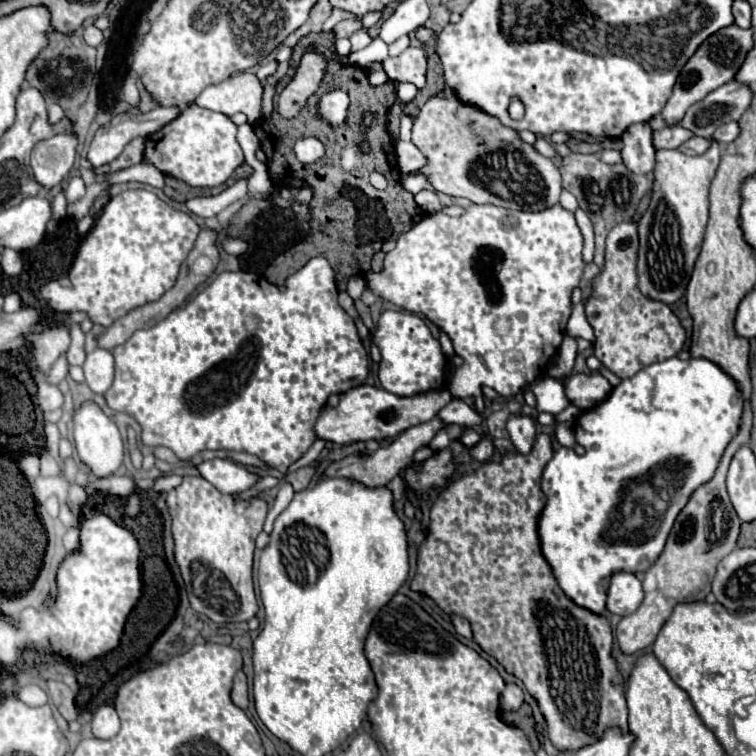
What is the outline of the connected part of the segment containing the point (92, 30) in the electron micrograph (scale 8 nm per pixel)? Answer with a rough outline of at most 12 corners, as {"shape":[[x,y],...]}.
{"shape":[[94,25],[84,27],[84,41],[92,47],[102,43],[102,31]]}

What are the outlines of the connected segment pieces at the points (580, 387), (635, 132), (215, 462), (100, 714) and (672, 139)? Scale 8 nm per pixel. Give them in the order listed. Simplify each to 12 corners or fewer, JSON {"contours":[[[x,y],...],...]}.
{"contours":[[[600,373],[564,379],[566,399],[582,410],[606,399],[612,385]],[[652,129],[622,135],[622,159],[634,173],[654,169]],[[228,459],[198,465],[222,493],[242,493],[258,475]],[[100,705],[92,719],[92,733],[110,739],[120,731],[114,705]],[[682,127],[654,131],[654,147],[676,149],[690,135]]]}

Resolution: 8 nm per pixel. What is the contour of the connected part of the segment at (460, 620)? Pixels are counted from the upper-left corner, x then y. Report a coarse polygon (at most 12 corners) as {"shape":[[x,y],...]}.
{"shape":[[452,615],[456,633],[466,639],[472,639],[470,623],[464,617]]}

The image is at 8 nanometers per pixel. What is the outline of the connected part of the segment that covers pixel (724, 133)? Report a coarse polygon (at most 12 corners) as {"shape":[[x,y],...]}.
{"shape":[[738,123],[718,127],[712,139],[730,143],[738,137]]}

